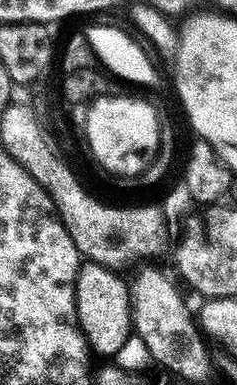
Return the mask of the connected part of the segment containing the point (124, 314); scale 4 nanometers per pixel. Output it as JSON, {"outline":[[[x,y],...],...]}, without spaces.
{"outline":[[[89,261],[83,262],[78,269],[76,277],[78,328],[82,330],[82,336],[86,338],[86,344],[90,346],[90,350],[95,356],[113,357],[123,348],[134,330],[134,311],[130,308],[130,283],[122,280],[118,275],[121,274],[117,270]]]}

